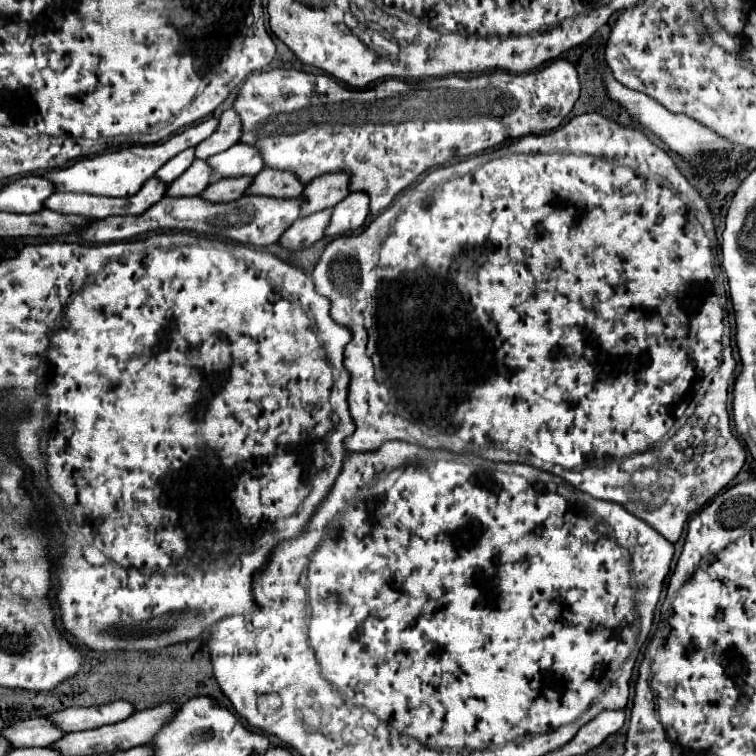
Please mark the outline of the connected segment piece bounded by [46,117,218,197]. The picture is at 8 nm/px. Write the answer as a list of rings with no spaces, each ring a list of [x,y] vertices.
[[[208,117],[202,123],[196,123],[178,135],[172,135],[164,143],[134,145],[134,147],[126,147],[126,149],[120,149],[114,153],[104,153],[104,155],[98,155],[92,159],[80,159],[78,163],[70,165],[66,169],[46,173],[46,177],[56,185],[58,191],[82,191],[82,193],[94,193],[94,195],[106,195],[106,197],[132,197],[136,191],[140,191],[140,187],[150,177],[154,177],[154,173],[166,161],[170,161],[174,155],[182,153],[184,149],[196,147],[200,141],[208,139],[216,131],[216,127],[218,127],[218,119]]]

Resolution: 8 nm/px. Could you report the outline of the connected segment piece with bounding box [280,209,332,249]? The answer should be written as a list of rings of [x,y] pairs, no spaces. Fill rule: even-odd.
[[[326,209],[326,211],[318,211],[316,215],[296,219],[290,225],[290,229],[280,237],[280,243],[284,247],[290,247],[290,249],[314,245],[318,239],[324,237],[330,215],[332,215],[332,209]]]

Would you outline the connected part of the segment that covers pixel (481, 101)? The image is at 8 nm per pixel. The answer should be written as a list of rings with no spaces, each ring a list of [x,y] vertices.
[[[556,59],[550,65],[542,67],[540,71],[534,73],[522,73],[522,75],[514,75],[514,73],[506,73],[506,71],[494,71],[494,73],[484,73],[484,75],[476,75],[476,77],[442,77],[442,79],[424,79],[418,83],[408,83],[402,79],[386,79],[382,83],[378,83],[374,89],[350,89],[346,85],[342,85],[340,81],[328,77],[328,75],[310,75],[304,71],[296,71],[296,69],[272,69],[272,71],[262,71],[262,73],[254,73],[246,79],[246,83],[242,85],[236,101],[234,101],[234,109],[242,119],[244,125],[244,133],[242,133],[242,143],[250,143],[256,145],[264,157],[264,163],[268,167],[276,167],[276,169],[284,169],[284,171],[294,171],[300,181],[310,183],[314,177],[322,175],[322,173],[332,173],[332,171],[348,171],[352,175],[350,179],[350,191],[364,191],[370,195],[370,211],[372,215],[378,215],[380,211],[384,211],[394,197],[404,191],[406,187],[410,187],[424,171],[444,165],[452,159],[458,157],[468,157],[474,153],[480,153],[484,149],[496,147],[504,141],[510,139],[518,139],[524,135],[538,135],[544,131],[552,131],[558,129],[560,123],[568,117],[568,113],[572,111],[576,99],[580,97],[580,83],[578,83],[578,73],[574,69],[574,65],[566,59]]]

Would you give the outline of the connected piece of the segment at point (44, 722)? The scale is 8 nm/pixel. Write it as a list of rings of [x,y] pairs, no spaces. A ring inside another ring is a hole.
[[[34,717],[14,723],[4,729],[2,735],[12,743],[12,747],[50,747],[64,737],[64,731],[56,727],[50,717]]]

